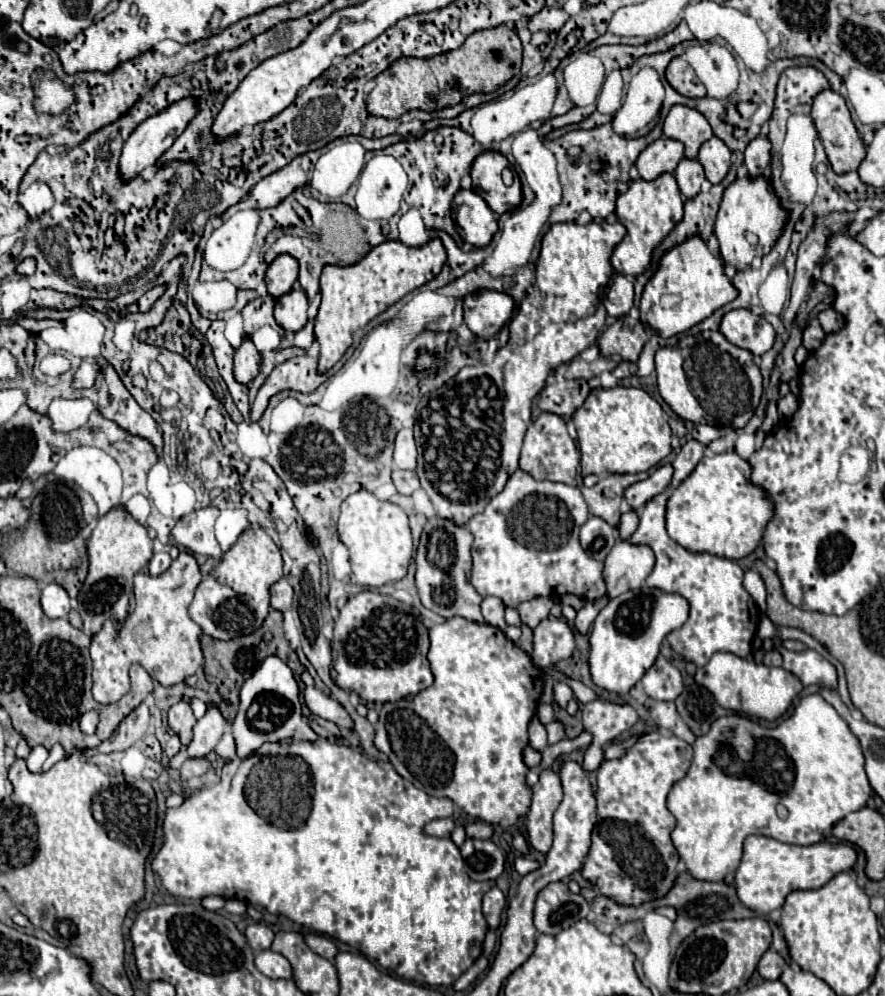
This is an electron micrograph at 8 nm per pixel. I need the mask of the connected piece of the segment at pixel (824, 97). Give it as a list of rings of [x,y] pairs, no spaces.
[[[827,88],[825,92],[819,92],[817,98],[813,100],[811,118],[815,122],[815,128],[817,128],[819,136],[821,136],[821,140],[823,140],[823,146],[825,146],[825,152],[827,152],[827,158],[829,158],[833,170],[837,174],[857,170],[861,160],[865,158],[865,144],[857,134],[857,128],[855,128],[855,124],[851,120],[851,112],[847,108],[845,98],[841,94],[837,94],[837,92],[833,92],[831,88]]]

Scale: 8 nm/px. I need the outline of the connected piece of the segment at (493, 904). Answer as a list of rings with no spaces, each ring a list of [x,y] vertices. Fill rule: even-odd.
[[[493,886],[483,898],[483,914],[485,914],[485,920],[491,930],[495,930],[499,926],[503,906],[505,906],[505,896],[497,886]]]

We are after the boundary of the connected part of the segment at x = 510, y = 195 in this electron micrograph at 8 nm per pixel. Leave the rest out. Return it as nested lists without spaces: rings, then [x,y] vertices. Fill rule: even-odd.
[[[487,150],[477,156],[477,160],[473,162],[473,168],[471,168],[473,188],[477,190],[477,194],[481,188],[483,200],[497,214],[509,212],[521,204],[521,182],[517,178],[517,174],[513,172],[515,180],[511,186],[505,186],[505,182],[501,178],[501,172],[507,166],[509,166],[509,162],[501,152]]]

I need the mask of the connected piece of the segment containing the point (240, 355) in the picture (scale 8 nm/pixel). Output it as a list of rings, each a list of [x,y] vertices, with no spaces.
[[[249,336],[243,340],[243,344],[235,350],[235,378],[241,384],[249,384],[257,372],[259,372],[259,364],[261,364],[261,354],[255,348],[253,340],[249,340]]]

